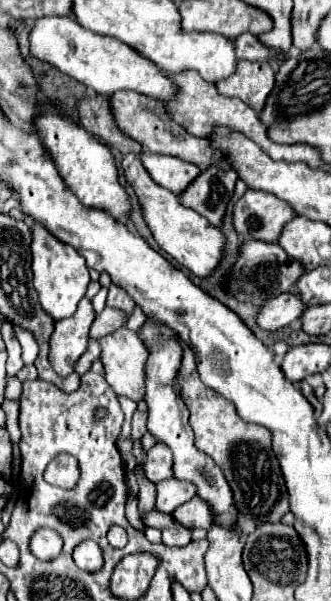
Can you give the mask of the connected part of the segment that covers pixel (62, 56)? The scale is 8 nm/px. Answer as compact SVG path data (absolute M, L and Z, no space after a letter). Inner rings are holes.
M49 16L35 20L35 26L29 32L29 42L31 54L35 58L49 62L59 72L85 84L95 94L109 96L117 90L135 90L163 102L173 96L173 82L167 78L165 72L157 70L153 62L139 58L139 54L131 46L125 46L115 38L85 30L69 16Z

